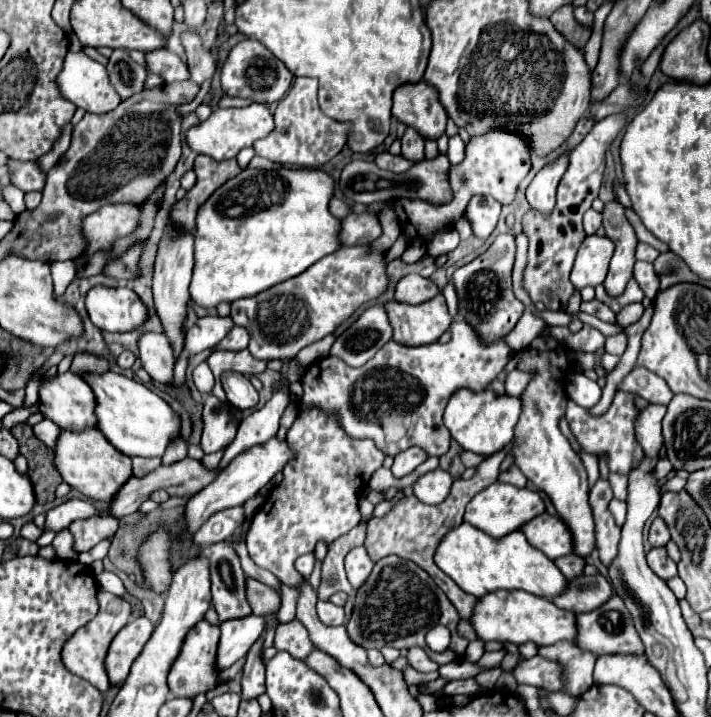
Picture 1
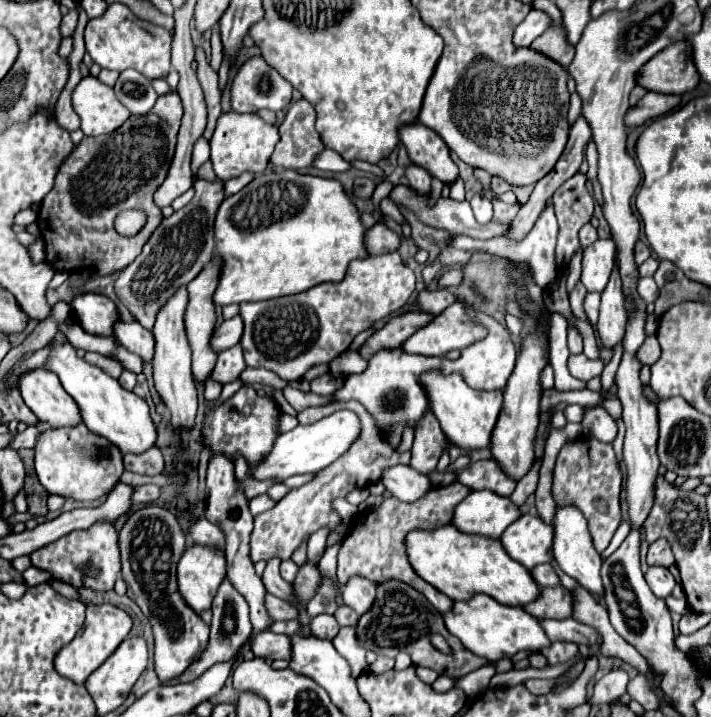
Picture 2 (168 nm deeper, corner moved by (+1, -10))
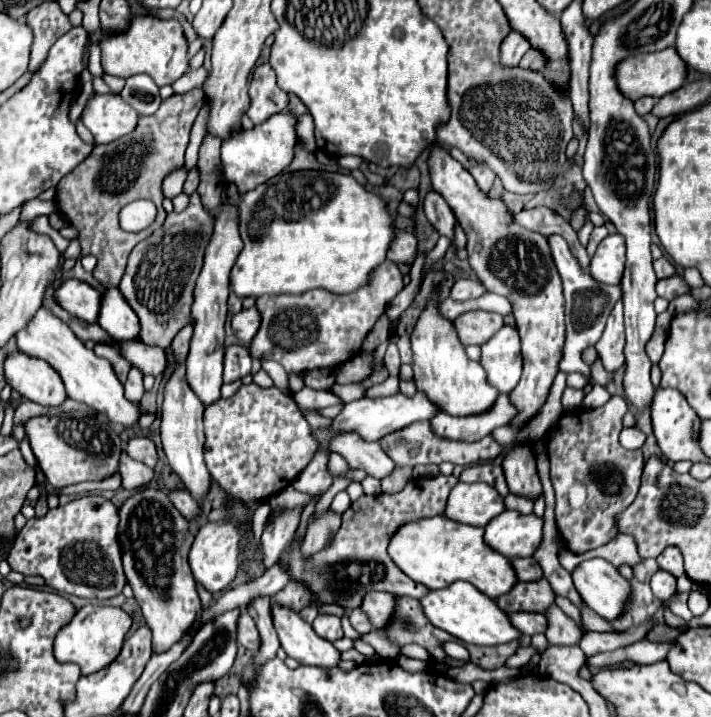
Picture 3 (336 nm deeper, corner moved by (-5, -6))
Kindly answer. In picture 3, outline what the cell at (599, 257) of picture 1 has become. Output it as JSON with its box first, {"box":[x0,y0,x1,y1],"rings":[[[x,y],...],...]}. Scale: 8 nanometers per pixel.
{"box":[590,234,624,284],"rings":[[[620,234],[606,236],[590,262],[590,276],[600,284],[620,284],[624,270],[624,238]]]}

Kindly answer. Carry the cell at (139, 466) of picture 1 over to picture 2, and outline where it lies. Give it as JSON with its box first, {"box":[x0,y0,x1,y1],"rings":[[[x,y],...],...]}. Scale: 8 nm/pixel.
{"box":[124,446,164,476],"rings":[[[152,446],[142,454],[130,454],[130,452],[124,454],[124,468],[136,474],[156,476],[156,474],[162,474],[164,470],[164,458],[162,458],[162,452],[156,446]]]}

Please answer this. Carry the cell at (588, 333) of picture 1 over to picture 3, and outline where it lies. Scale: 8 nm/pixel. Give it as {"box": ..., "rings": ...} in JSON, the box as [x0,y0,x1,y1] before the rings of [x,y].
{"box":[512,206,590,272],"rings":[[[538,206],[538,208],[532,208],[532,210],[522,210],[518,214],[512,216],[512,220],[516,224],[520,224],[522,228],[526,230],[532,230],[532,232],[538,232],[542,236],[550,236],[550,234],[560,234],[564,236],[564,240],[568,242],[570,250],[574,252],[582,272],[588,270],[588,264],[590,264],[590,256],[586,254],[586,248],[580,246],[578,238],[576,238],[576,230],[570,226],[570,222],[560,216],[558,212],[554,212],[552,208],[546,208],[546,206]]]}

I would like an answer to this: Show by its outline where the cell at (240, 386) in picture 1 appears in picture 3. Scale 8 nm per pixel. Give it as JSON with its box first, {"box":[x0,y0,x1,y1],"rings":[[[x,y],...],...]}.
{"box":[204,384,316,502],"rings":[[[242,384],[240,390],[232,398],[220,398],[206,406],[204,410],[204,460],[212,478],[232,496],[238,496],[246,502],[262,502],[272,494],[290,486],[296,476],[308,466],[316,448],[310,436],[310,426],[304,414],[298,410],[292,396],[282,394],[276,386],[262,388],[258,384]]]}

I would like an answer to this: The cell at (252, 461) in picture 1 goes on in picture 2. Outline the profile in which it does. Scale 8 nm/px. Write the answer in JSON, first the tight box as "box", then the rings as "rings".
{"box":[250,410,362,480],"rings":[[[338,410],[308,426],[298,424],[294,430],[280,434],[272,452],[260,462],[258,468],[254,468],[250,472],[258,480],[268,480],[268,478],[286,480],[288,476],[306,474],[306,472],[316,474],[316,472],[324,470],[326,466],[330,466],[334,460],[338,460],[352,446],[352,442],[360,434],[360,428],[362,428],[360,418],[350,410]]]}

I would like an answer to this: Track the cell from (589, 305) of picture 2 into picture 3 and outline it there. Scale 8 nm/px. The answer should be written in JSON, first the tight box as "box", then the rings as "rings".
{"box":[548,236,622,409],"rings":[[[548,236],[548,246],[550,246],[550,254],[552,254],[552,260],[558,268],[558,274],[562,278],[562,286],[564,286],[564,298],[566,298],[566,346],[564,346],[564,354],[562,354],[562,360],[560,360],[560,372],[568,374],[568,372],[582,372],[589,378],[589,384],[593,386],[591,392],[589,392],[583,402],[582,407],[584,409],[597,408],[604,405],[609,399],[610,394],[607,390],[595,383],[591,377],[590,366],[582,362],[580,354],[584,348],[588,346],[594,346],[598,342],[598,338],[602,336],[602,330],[606,326],[606,318],[612,310],[612,306],[618,302],[618,298],[622,296],[620,288],[618,286],[604,286],[604,284],[598,284],[590,274],[584,274],[578,266],[578,260],[572,256],[566,240],[562,240],[562,236]]]}

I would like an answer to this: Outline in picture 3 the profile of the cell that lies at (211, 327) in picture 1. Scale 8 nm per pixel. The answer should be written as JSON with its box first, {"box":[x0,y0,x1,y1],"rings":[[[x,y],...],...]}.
{"box":[232,308,260,342],"rings":[[[256,308],[240,310],[238,314],[232,316],[232,330],[242,342],[250,342],[254,338],[254,332],[258,330],[258,324],[260,324],[260,316],[258,316]]]}

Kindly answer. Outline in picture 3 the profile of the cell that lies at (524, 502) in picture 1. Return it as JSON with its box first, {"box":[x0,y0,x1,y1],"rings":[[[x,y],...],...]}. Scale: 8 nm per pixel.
{"box":[444,482,504,526],"rings":[[[458,482],[458,486],[450,492],[444,516],[470,526],[486,526],[504,510],[504,498],[496,492],[496,488],[490,488],[490,484]]]}

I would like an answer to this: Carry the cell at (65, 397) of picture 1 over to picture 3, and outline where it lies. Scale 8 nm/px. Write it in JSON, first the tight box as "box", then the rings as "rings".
{"box":[4,354,68,406],"rings":[[[12,354],[4,364],[6,380],[12,390],[42,406],[60,406],[68,398],[58,372],[40,358]]]}

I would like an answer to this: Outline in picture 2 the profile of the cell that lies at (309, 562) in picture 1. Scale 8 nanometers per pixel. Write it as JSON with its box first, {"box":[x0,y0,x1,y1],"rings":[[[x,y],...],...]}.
{"box":[280,560,298,582],"rings":[[[282,560],[282,564],[280,564],[280,576],[284,576],[284,580],[292,582],[296,578],[296,572],[298,572],[298,566],[292,560]]]}

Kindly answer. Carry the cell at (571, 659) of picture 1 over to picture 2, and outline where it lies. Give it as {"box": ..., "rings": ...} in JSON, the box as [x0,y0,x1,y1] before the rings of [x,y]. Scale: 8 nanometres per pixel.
{"box":[544,642,578,664],"rings":[[[552,642],[552,646],[544,648],[544,656],[548,658],[550,664],[566,662],[566,660],[570,660],[576,652],[578,652],[578,646],[572,644],[572,642]]]}

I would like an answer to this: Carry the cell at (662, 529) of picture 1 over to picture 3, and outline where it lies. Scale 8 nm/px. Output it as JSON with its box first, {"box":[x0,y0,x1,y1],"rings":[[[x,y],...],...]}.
{"box":[656,546,684,578],"rings":[[[666,546],[664,552],[656,558],[658,566],[670,574],[674,574],[676,578],[684,574],[684,566],[682,566],[682,554],[678,552],[676,546]]]}

